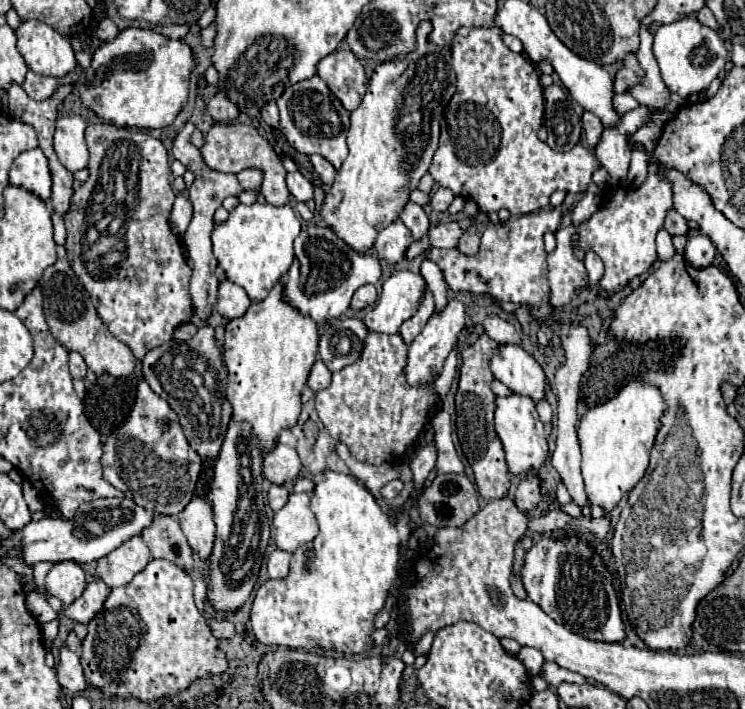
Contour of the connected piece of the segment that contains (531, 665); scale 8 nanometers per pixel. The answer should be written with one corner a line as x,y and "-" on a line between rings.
521,646
517,658
523,662
523,666
525,666
525,670
527,670
529,676
537,676
539,668
541,668
541,664
545,660
543,654
537,648
531,648
531,646

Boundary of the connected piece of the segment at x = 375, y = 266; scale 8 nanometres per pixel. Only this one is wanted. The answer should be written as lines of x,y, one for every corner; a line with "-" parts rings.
307,226
295,238
295,260
283,278
283,298
301,314
325,324
347,312
353,292
363,284
375,284
381,278
381,264
375,256
357,254
341,242
327,226

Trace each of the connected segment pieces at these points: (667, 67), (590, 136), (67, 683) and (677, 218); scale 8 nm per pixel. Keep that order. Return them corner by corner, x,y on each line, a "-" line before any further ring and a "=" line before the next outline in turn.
685,16
673,24
663,24
661,30
657,30
655,34
653,54
665,86
683,100
705,90
727,62
727,48
721,36
715,30
699,24
693,16
=
585,112
583,114
583,130
585,130
585,136
587,136
587,142
591,148
595,148
601,140
601,134
603,134
603,124
601,120
591,114
591,112
=
65,646
61,648
61,660
57,664
57,680
69,692
83,692
87,686
79,656
75,652
69,652
=
669,210
667,216
665,216
665,228
667,232
673,236
673,234
687,234
689,226
685,222
685,218
681,214
677,214
675,210

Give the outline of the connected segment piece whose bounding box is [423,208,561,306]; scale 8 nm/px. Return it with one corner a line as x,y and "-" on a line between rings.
555,208
539,210
519,218
501,222
499,226
487,226
481,236
481,248
477,256
465,256
457,248
427,248
425,258
433,260
449,284
451,290
463,290
471,294
493,294
497,300
541,304
549,296
547,286
547,252
543,246
543,234
555,232
561,224
561,212

